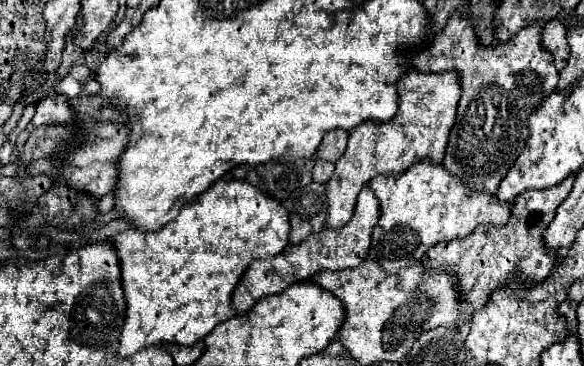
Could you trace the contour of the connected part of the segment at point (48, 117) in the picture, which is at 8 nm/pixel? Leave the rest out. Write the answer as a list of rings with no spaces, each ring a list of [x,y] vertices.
[[[52,95],[38,103],[36,115],[32,119],[34,127],[50,127],[50,125],[68,125],[76,123],[76,111],[70,107],[64,95]]]

